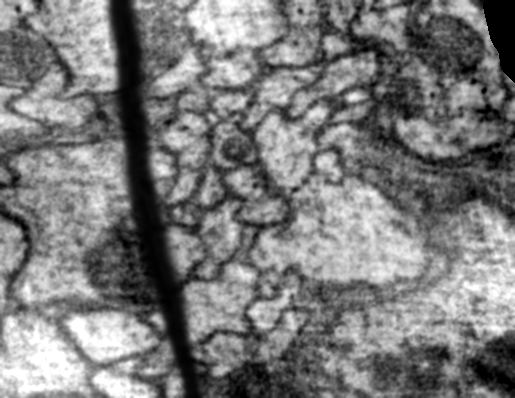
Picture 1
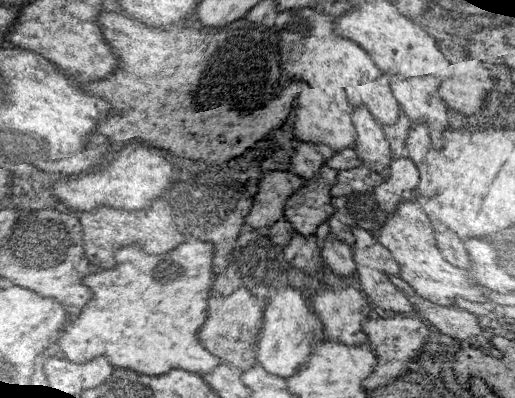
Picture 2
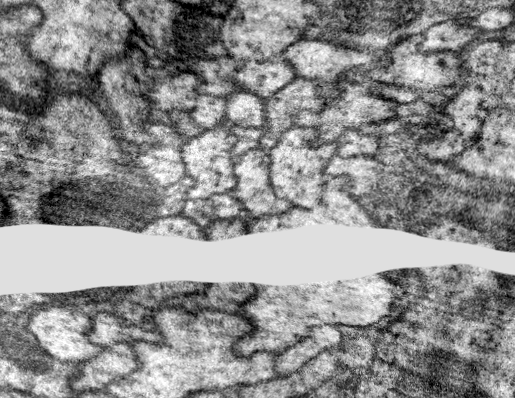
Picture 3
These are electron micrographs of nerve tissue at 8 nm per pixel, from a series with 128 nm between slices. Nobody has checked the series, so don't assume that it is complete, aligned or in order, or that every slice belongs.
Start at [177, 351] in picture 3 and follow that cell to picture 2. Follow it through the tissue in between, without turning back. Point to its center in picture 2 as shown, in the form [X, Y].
[332, 66]

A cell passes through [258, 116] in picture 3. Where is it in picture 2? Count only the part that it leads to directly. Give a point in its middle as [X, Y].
[339, 256]

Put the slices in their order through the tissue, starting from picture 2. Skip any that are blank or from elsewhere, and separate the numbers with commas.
2, 1, 3

